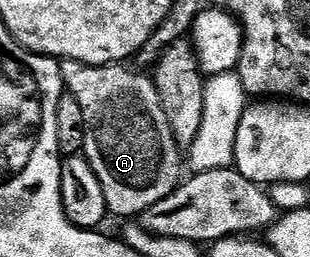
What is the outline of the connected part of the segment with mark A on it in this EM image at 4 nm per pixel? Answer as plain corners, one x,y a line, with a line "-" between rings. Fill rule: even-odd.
60,61
60,74
64,80
67,93
74,95
82,107
84,120
83,157
90,163
98,183
102,183
102,195
106,195
109,214
117,213
126,219
139,218
154,203
169,197
181,184
180,165
182,169
182,149
176,144
166,123
166,111
158,99
156,82
151,76
137,71
124,63
115,65
84,65
80,61

